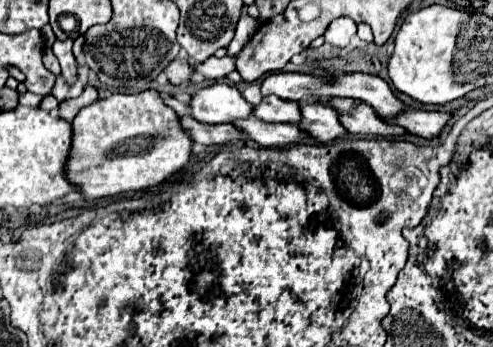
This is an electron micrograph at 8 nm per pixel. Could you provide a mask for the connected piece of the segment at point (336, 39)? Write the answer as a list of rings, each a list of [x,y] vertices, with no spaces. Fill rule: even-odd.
[[[338,17],[338,19],[334,19],[328,25],[326,33],[324,33],[326,43],[330,43],[332,47],[338,47],[338,49],[348,47],[354,37],[356,37],[356,23],[350,17]]]

